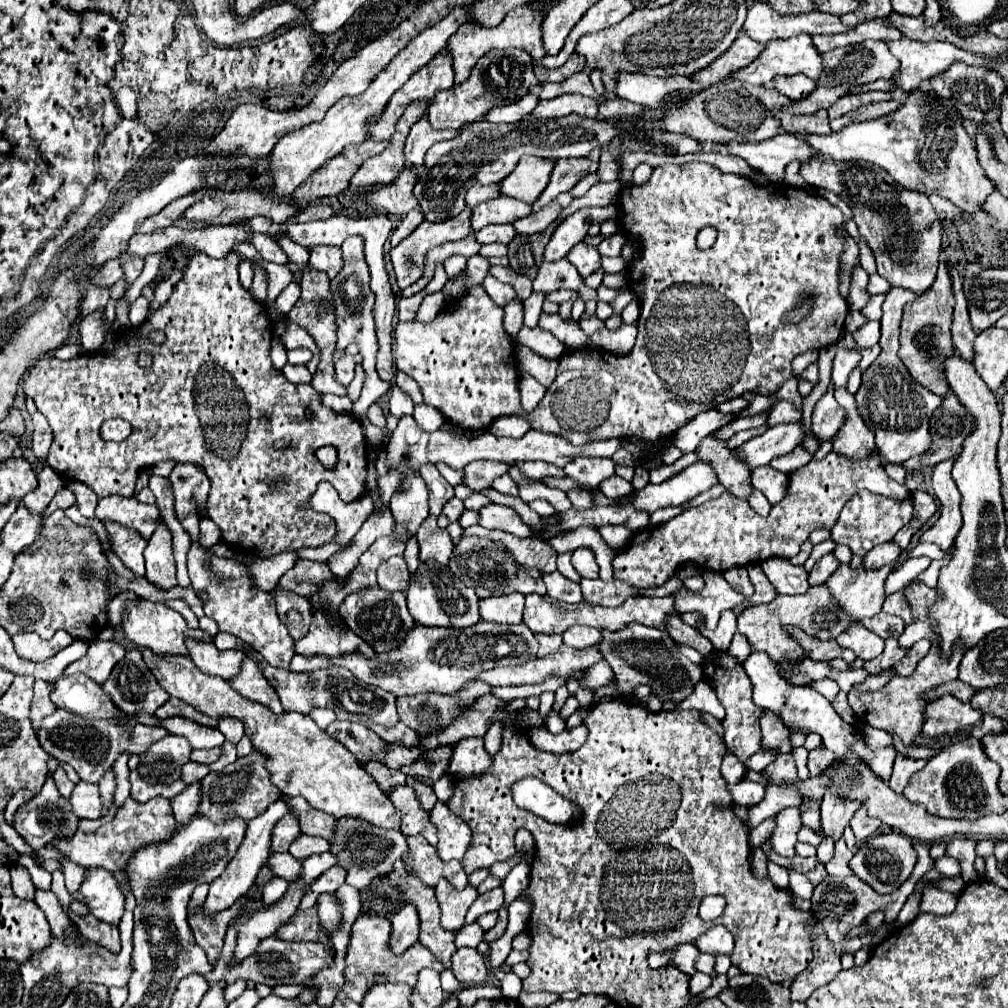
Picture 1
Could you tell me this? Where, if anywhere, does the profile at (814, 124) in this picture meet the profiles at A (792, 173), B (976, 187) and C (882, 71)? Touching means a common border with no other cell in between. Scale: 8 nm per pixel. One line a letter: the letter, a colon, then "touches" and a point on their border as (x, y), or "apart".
A: apart
B: touches (817, 133)
C: touches (801, 114)

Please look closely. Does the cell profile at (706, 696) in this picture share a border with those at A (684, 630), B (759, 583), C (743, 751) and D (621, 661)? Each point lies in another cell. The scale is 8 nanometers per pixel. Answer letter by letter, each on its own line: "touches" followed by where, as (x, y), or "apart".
A: apart
B: apart
C: touches (717, 697)
D: touches (692, 690)

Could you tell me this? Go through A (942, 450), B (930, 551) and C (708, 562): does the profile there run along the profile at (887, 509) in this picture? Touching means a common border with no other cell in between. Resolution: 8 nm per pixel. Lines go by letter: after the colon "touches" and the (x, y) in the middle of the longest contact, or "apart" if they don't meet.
A: apart
B: apart
C: touches (871, 492)

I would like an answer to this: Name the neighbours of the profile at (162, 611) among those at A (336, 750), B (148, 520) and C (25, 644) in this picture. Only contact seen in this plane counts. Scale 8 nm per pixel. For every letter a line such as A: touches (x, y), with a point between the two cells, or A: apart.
A: touches (162, 654)
B: apart
C: apart

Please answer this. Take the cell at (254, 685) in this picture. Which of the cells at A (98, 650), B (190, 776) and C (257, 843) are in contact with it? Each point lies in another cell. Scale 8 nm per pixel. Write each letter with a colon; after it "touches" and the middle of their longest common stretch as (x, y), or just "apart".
A: apart
B: apart
C: apart

